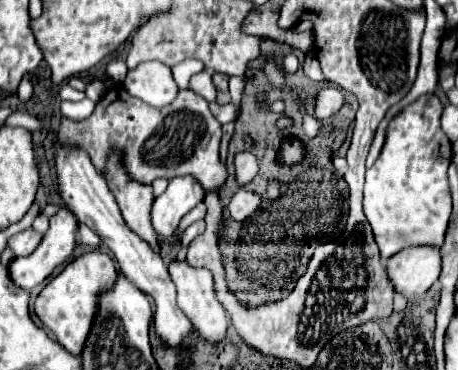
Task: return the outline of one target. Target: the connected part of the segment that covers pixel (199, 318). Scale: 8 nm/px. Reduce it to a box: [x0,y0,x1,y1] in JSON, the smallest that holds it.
[169,262,229,344]

